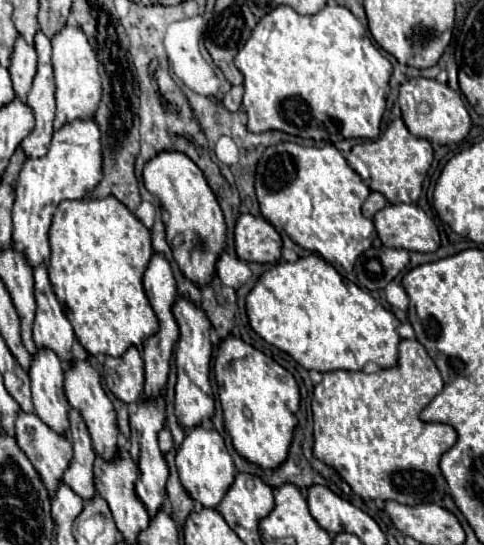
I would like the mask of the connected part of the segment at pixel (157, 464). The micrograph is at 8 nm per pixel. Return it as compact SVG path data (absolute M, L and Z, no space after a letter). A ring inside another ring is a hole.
M158 398L154 402L140 402L134 412L130 414L130 428L132 428L132 436L130 436L130 456L132 460L138 464L138 480L136 480L136 496L142 500L142 504L146 506L150 518L156 516L156 512L160 512L164 500L166 500L166 482L168 482L168 466L164 460L164 454L158 448L158 432L162 430L166 420L164 414L164 398Z

